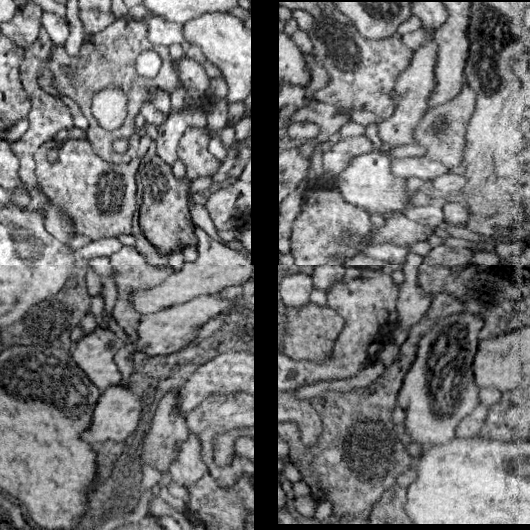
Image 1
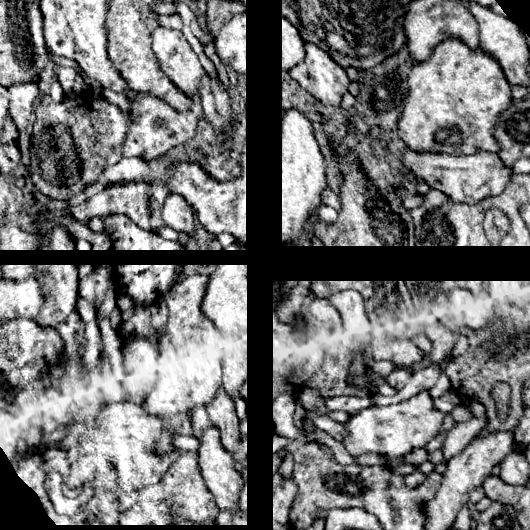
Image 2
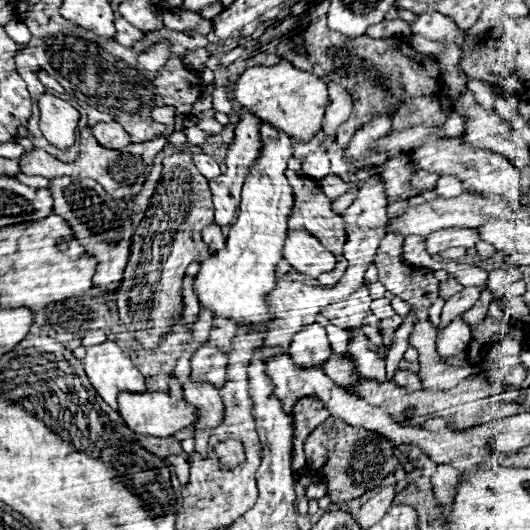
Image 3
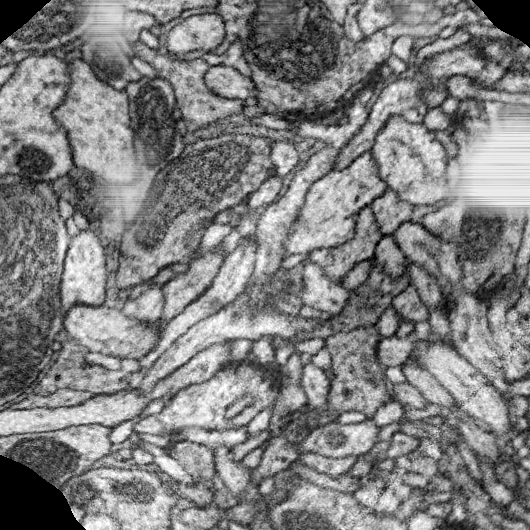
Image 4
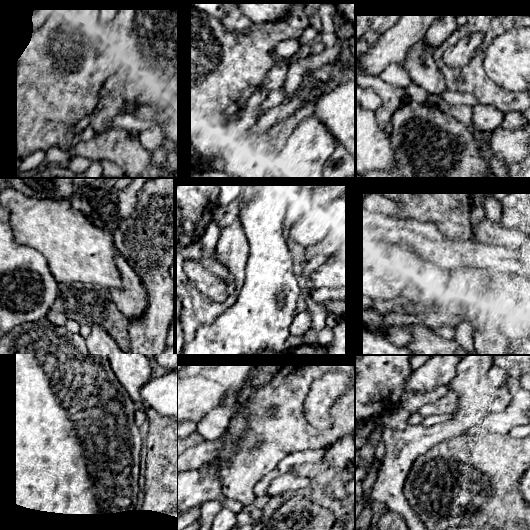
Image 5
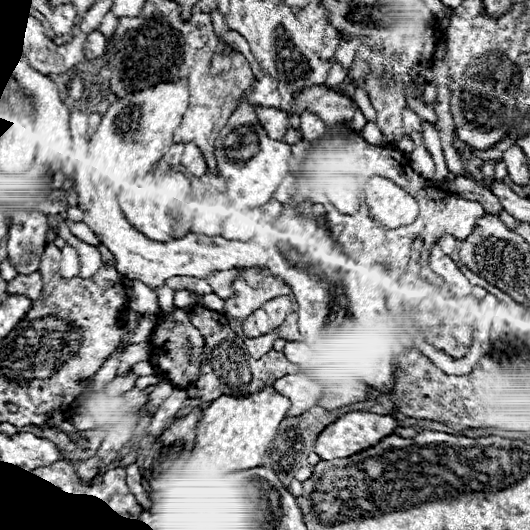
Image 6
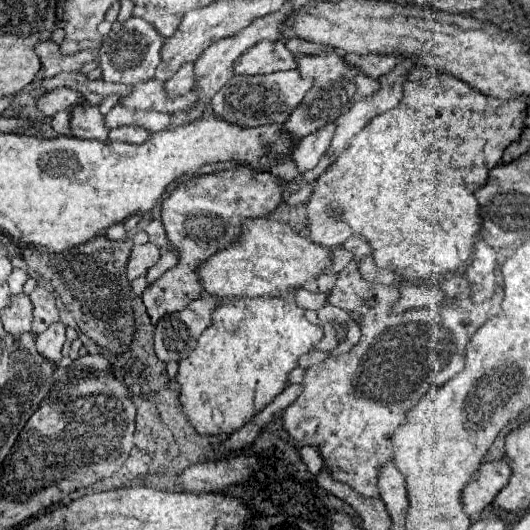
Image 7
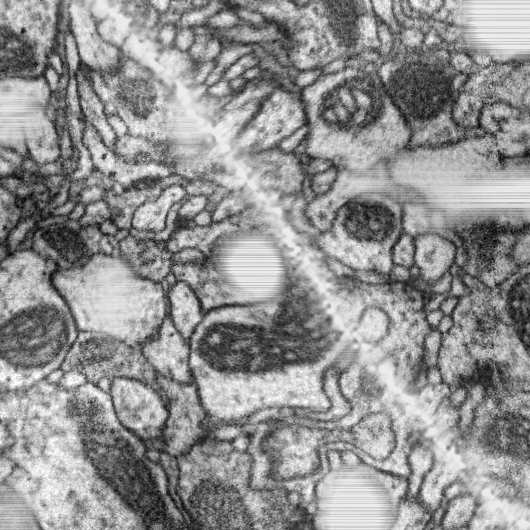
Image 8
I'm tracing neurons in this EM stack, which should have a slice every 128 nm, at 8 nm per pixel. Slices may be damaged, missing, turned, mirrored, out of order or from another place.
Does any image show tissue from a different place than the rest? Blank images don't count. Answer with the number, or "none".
7

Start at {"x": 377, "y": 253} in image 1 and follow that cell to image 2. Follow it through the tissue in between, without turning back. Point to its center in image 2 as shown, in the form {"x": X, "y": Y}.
{"x": 141, "y": 357}

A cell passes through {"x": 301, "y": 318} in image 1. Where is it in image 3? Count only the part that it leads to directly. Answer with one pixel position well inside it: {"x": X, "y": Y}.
{"x": 465, "y": 405}

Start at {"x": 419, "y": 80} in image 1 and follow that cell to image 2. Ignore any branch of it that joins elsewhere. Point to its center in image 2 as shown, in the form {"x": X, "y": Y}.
{"x": 220, "y": 412}

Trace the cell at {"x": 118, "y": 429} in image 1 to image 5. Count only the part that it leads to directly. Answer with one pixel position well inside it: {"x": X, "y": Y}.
{"x": 261, "y": 319}

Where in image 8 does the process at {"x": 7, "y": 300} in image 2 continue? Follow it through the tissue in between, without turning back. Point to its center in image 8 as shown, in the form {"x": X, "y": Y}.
{"x": 435, "y": 255}

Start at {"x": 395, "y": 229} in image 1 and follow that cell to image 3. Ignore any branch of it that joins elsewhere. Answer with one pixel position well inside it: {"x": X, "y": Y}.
{"x": 439, "y": 242}

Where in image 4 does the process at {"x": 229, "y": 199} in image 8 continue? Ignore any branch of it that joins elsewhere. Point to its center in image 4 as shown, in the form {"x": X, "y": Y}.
{"x": 238, "y": 269}

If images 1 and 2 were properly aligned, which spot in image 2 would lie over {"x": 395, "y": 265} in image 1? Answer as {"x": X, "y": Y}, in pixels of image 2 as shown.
{"x": 131, "y": 327}

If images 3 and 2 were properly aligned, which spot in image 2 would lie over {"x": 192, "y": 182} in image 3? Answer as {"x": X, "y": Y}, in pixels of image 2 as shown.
{"x": 370, "y": 297}

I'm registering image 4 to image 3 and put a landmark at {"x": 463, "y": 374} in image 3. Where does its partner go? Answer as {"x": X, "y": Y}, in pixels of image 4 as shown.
{"x": 337, "y": 487}

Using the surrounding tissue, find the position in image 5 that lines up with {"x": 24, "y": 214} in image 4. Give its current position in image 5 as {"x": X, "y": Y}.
{"x": 37, "y": 338}

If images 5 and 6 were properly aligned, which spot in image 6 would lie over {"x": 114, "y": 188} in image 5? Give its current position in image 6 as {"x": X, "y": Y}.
{"x": 183, "y": 398}

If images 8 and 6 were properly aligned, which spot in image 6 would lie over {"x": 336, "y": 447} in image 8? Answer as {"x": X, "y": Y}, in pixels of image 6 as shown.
{"x": 429, "y": 270}

